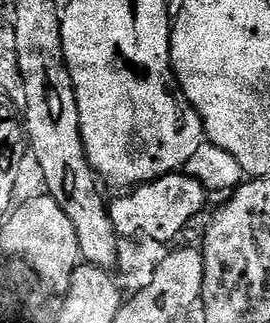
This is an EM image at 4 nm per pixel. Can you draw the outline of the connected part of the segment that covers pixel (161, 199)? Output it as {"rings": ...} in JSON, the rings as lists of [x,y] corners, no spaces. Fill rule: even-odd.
{"rings":[[[180,171],[124,192],[116,201],[110,202],[109,208],[113,227],[120,238],[142,239],[165,245],[206,207],[207,200],[209,194],[203,185]]]}

